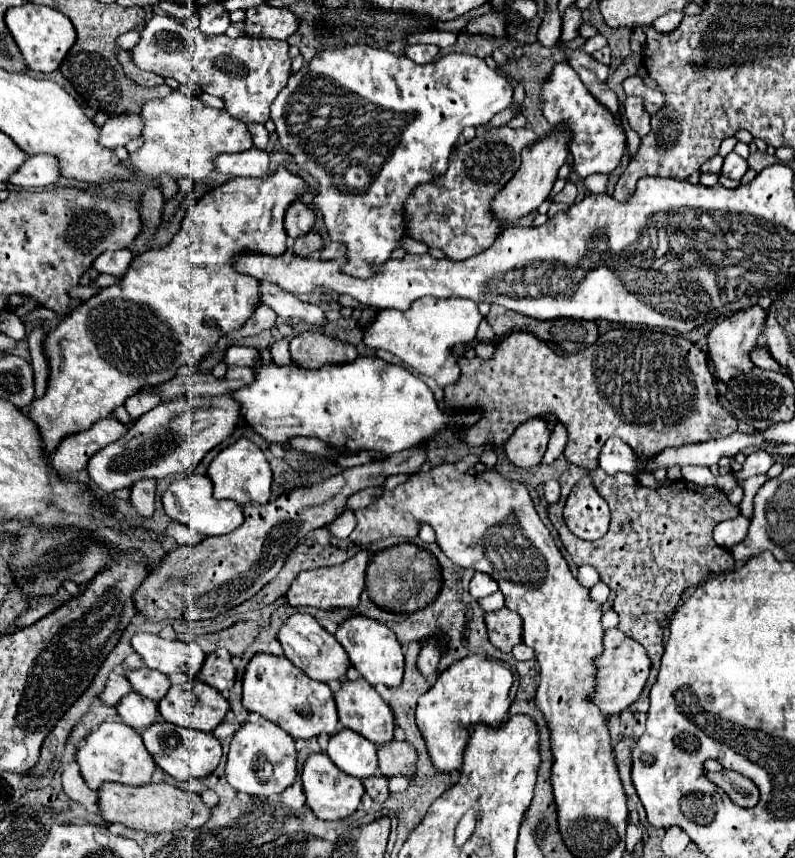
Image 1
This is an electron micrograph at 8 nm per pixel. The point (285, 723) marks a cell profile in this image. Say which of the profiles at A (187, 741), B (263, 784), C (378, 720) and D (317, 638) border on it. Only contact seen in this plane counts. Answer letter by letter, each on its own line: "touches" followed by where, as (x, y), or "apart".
A: apart
B: touches (279, 727)
C: touches (335, 707)
D: touches (303, 670)

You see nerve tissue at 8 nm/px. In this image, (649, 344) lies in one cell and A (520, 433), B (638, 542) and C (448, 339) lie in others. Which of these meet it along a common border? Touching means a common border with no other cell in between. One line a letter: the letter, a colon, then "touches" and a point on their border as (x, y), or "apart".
A: touches (520, 424)
B: touches (583, 466)
C: touches (459, 374)

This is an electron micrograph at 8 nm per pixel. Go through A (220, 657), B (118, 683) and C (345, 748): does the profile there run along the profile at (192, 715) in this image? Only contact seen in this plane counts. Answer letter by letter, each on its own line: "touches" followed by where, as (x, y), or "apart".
A: touches (208, 684)
B: apart
C: apart

